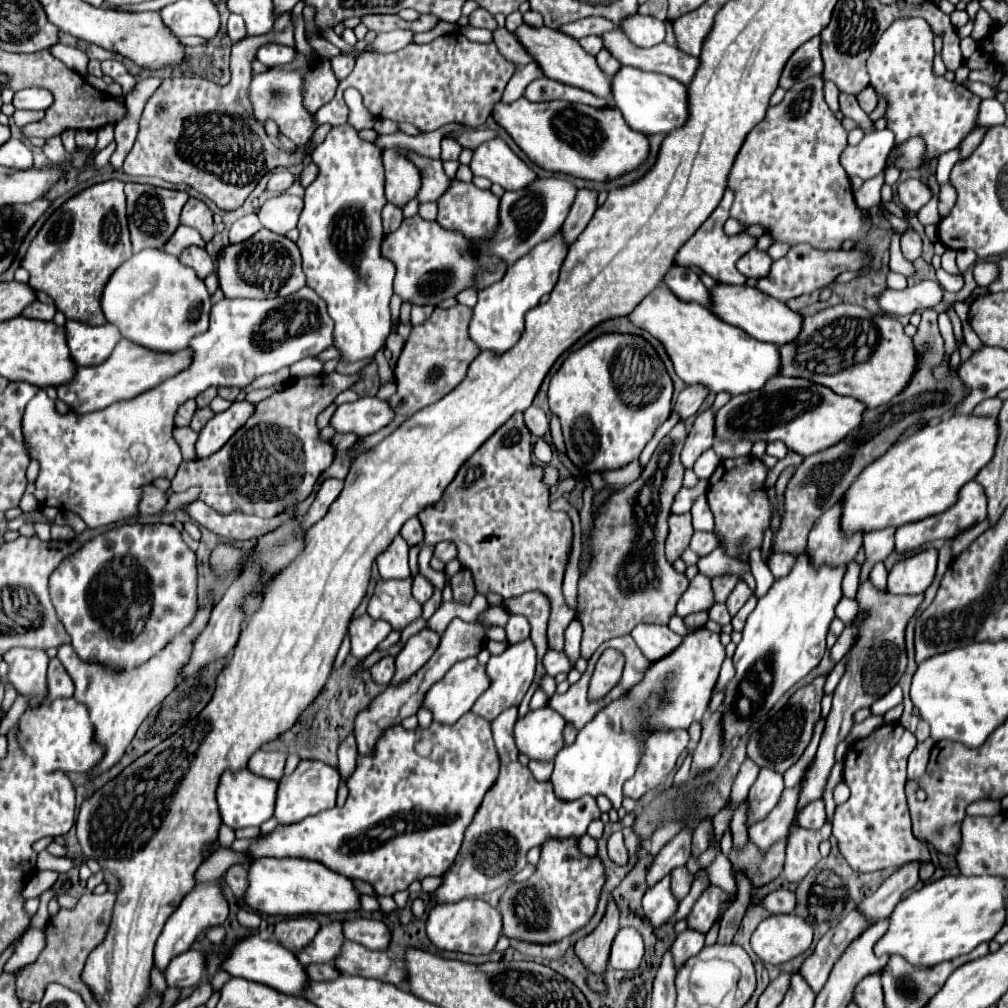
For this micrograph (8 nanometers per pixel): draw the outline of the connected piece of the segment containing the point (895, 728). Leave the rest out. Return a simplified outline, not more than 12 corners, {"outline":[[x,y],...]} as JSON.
{"outline":[[876,728],[844,760],[832,834],[856,872],[930,862],[904,794],[916,738]]}

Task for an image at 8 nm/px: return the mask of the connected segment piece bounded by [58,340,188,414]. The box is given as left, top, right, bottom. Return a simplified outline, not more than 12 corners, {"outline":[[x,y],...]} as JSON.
{"outline":[[120,340],[78,368],[58,398],[78,414],[156,388],[188,366],[188,348],[156,354]]}

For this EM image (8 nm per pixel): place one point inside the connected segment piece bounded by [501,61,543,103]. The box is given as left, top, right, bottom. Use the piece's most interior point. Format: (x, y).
(521, 78)

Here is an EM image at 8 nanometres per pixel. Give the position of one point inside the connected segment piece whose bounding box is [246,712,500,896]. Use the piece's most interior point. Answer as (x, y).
(404, 819)

